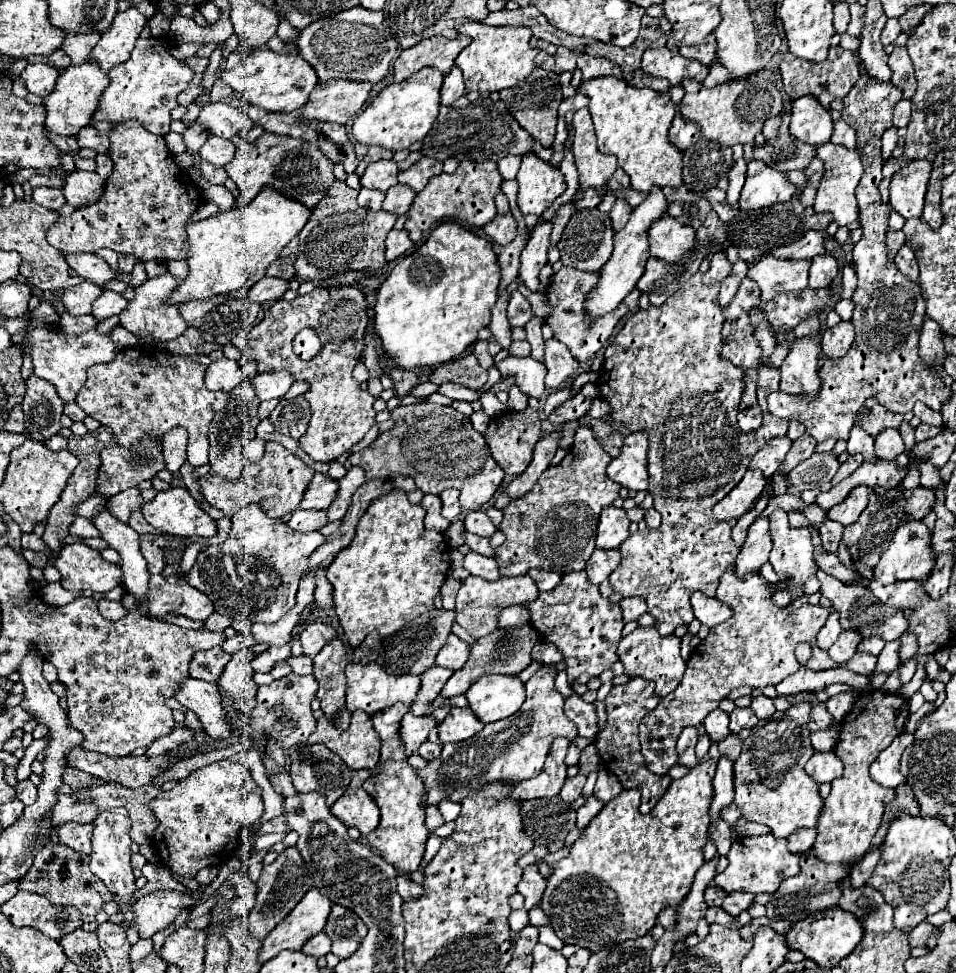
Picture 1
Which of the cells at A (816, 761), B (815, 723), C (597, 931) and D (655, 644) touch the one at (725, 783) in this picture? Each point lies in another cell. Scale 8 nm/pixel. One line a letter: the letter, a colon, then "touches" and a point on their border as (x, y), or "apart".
A: apart
B: apart
C: touches (711, 795)
D: apart

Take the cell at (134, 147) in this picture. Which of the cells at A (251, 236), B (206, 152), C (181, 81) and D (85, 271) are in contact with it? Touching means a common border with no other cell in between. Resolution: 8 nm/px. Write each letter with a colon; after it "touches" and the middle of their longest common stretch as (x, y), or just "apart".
A: touches (186, 242)
B: apart
C: touches (141, 125)
D: touches (79, 253)

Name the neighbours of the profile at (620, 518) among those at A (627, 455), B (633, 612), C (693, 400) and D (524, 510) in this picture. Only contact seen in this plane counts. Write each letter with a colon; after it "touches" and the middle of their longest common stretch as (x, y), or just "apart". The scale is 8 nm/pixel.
A: apart
B: apart
C: touches (623, 541)
D: touches (598, 524)

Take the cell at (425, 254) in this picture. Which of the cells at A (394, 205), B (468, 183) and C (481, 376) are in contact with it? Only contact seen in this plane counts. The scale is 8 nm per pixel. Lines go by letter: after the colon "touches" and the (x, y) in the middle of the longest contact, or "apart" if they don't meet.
A: apart
B: touches (457, 222)
C: touches (451, 360)

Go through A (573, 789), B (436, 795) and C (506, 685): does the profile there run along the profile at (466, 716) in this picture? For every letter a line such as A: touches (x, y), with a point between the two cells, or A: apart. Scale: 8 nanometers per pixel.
A: apart
B: touches (464, 739)
C: touches (475, 715)

